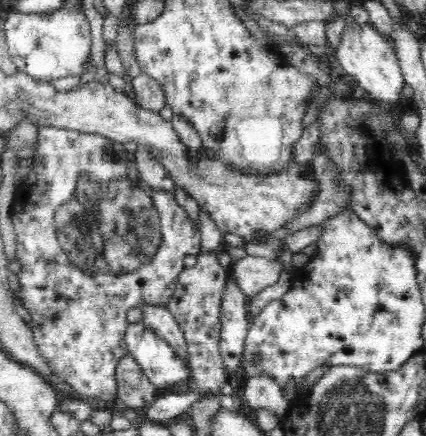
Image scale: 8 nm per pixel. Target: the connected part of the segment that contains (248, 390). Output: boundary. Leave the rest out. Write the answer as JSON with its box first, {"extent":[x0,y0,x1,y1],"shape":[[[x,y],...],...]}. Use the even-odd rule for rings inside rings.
{"extent":[244,375,292,420],"shape":[[[256,375],[248,377],[248,382],[244,388],[244,400],[251,409],[270,410],[278,420],[282,420],[292,402],[284,398],[281,387],[268,375]]]}

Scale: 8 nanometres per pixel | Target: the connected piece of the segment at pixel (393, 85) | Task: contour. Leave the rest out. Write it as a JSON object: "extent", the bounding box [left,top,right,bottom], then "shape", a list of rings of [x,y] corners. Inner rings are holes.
{"extent":[334,23,405,104],"shape":[[[356,23],[351,30],[346,26],[339,48],[336,49],[334,53],[334,57],[339,67],[344,70],[345,76],[353,76],[358,84],[368,92],[371,100],[374,102],[389,102],[390,104],[396,104],[400,102],[402,88],[404,88],[405,84],[404,77],[402,77],[402,69],[400,69],[400,65],[398,64],[393,46],[393,40],[380,34],[371,23]]]}

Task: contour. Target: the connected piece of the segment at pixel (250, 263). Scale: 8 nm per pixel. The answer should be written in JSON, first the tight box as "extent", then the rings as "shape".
{"extent":[231,255,282,298],"shape":[[[246,255],[234,261],[231,270],[240,290],[250,298],[278,282],[282,265],[261,256]]]}

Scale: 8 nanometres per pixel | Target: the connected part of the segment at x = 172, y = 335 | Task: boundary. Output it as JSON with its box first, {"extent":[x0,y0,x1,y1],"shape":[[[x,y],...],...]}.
{"extent":[141,304,189,368],"shape":[[[147,304],[142,305],[141,309],[143,312],[141,323],[144,329],[153,329],[160,338],[168,341],[168,344],[176,351],[180,359],[184,359],[184,363],[189,368],[186,341],[174,315],[163,306]]]}

